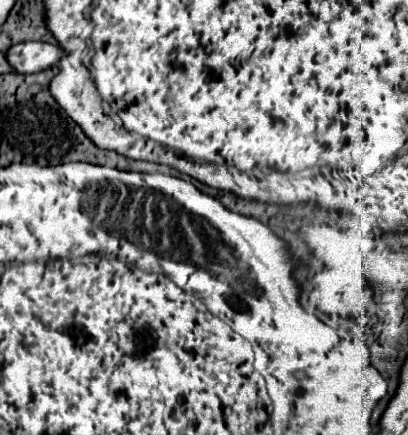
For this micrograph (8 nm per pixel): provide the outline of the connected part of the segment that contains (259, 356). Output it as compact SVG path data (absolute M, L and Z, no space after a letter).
M250 342L250 344L254 349L254 368L260 374L260 368L270 368L270 358L268 358L268 352L264 352L256 342Z

